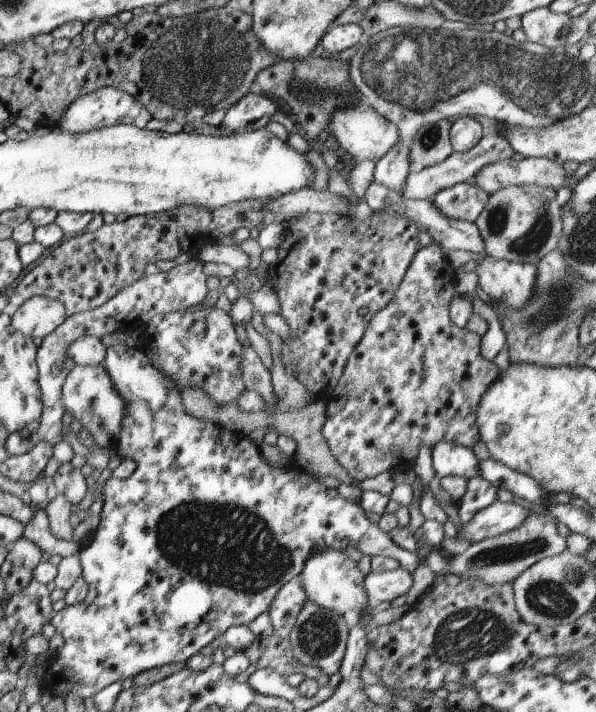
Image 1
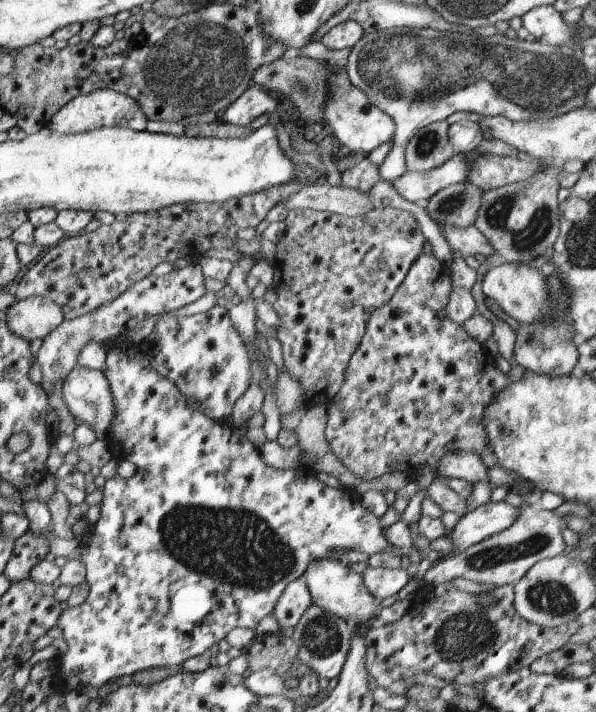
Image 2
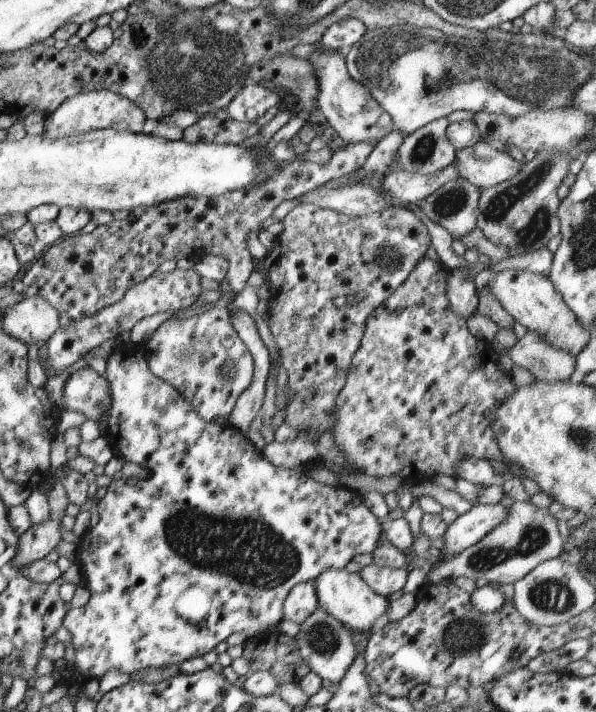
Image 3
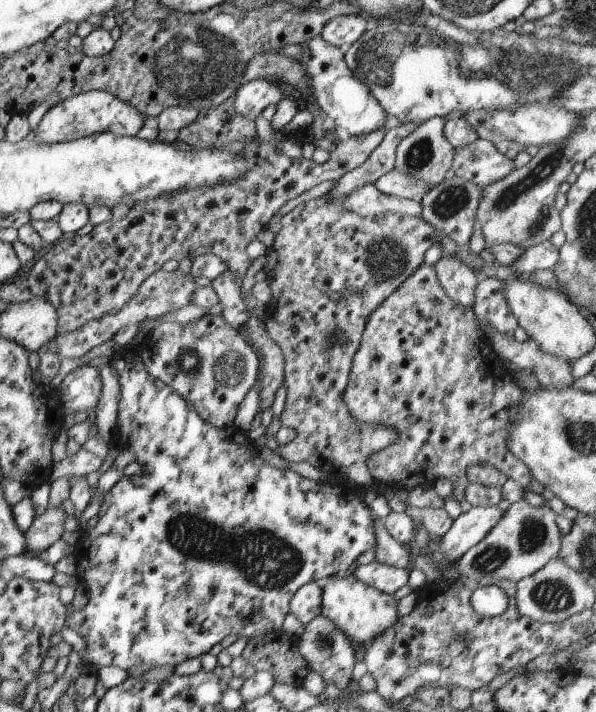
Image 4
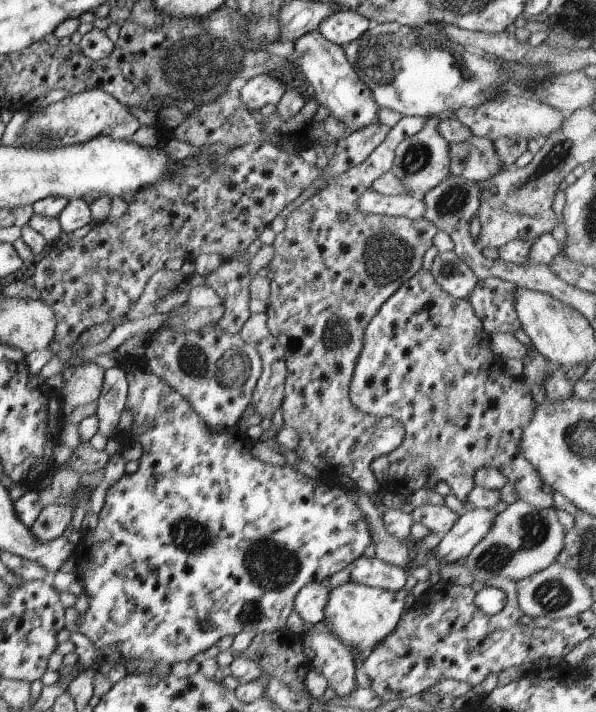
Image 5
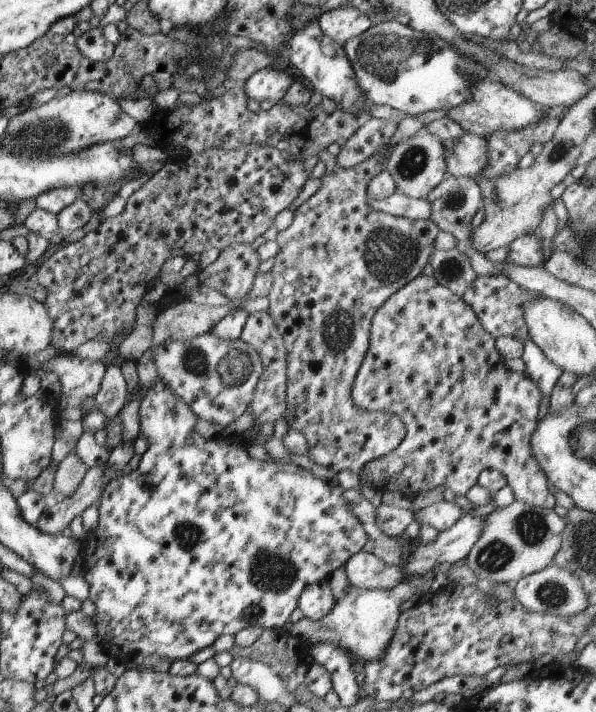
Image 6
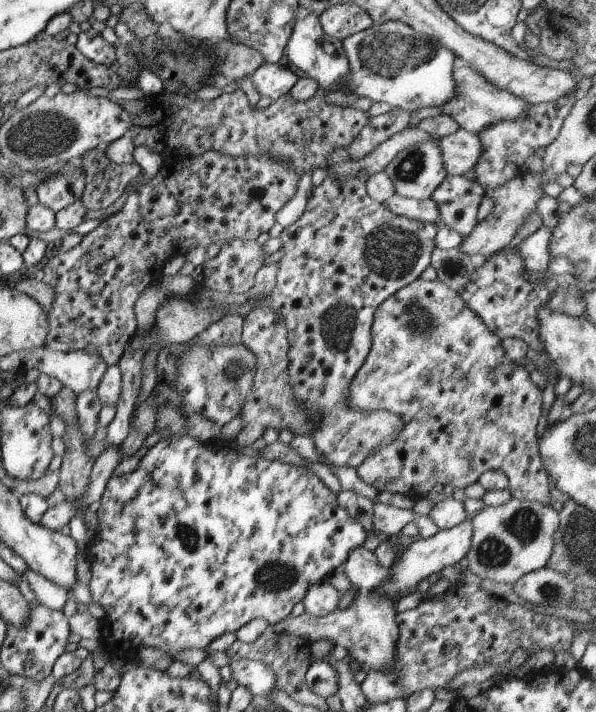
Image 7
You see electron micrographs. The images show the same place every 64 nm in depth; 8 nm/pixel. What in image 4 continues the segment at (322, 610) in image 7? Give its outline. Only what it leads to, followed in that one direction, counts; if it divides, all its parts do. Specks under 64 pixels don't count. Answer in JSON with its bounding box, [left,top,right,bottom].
[288,581,322,625]

